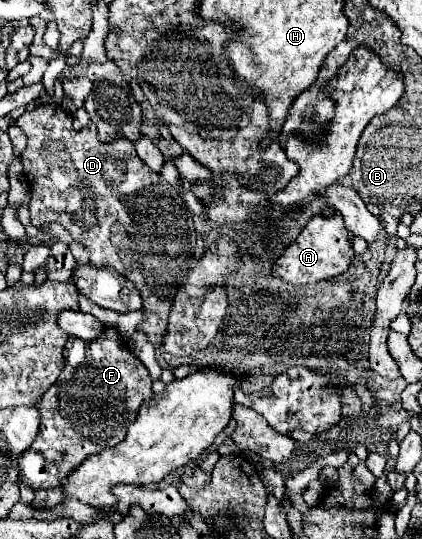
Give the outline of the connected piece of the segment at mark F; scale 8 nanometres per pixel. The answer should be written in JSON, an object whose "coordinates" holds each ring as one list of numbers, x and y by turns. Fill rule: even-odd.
{"coordinates":[[105,326,103,334,99,334,95,340,89,340,89,342,79,338,69,338,63,348,63,356,65,356,65,362,57,382,47,388,47,392,39,402,41,406,37,406,41,408,39,410,41,426,39,426,37,438,33,440,29,450,25,450,25,454,21,454,19,458,19,482,23,482,33,490,59,486,61,480,69,476,71,470,75,470,85,458,89,458,91,454,99,454,105,448,117,446,127,436,129,424,137,418,137,410,141,402,153,396,151,376,147,368,127,348,125,340,119,336,119,332,113,326]]}

